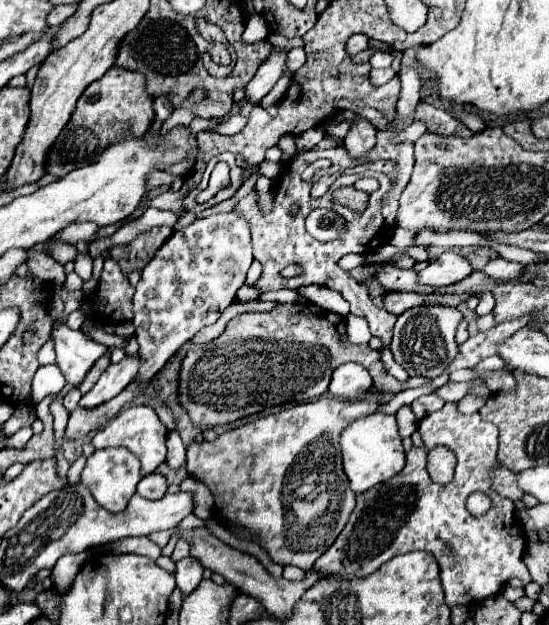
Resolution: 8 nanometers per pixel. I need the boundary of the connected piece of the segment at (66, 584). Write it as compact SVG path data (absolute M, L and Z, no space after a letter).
M87 550L79 554L63 554L55 568L51 570L52 584L55 590L62 594L66 592L75 579L75 574L87 562Z

